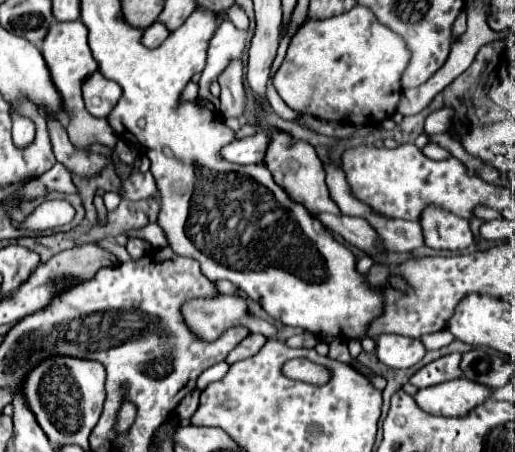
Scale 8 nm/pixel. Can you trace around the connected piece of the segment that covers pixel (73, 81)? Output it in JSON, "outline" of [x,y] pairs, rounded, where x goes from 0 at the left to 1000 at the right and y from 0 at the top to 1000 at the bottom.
{"outline":[[[105,46],[93,69],[93,86],[85,86],[82,122],[97,153],[101,184],[109,192],[109,201],[117,206],[117,223],[120,223],[128,272],[132,272],[128,285],[136,299],[136,316],[148,330],[171,330],[175,321],[194,316],[217,338],[217,330],[225,325],[225,312],[229,312],[221,285],[214,281],[214,272],[206,263],[190,263],[190,259],[175,254],[167,246],[163,219],[159,219],[159,184],[190,157],[190,139],[179,126],[179,113],[171,100],[171,64],[163,60],[163,51],[159,46],[132,46],[132,51]]]}

